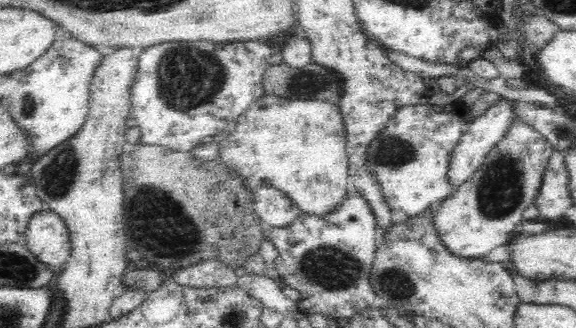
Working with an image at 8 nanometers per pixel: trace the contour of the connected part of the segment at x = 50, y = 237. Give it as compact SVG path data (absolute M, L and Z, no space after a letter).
M46 209L37 212L27 225L26 246L51 271L61 271L72 250L69 230L63 218Z

